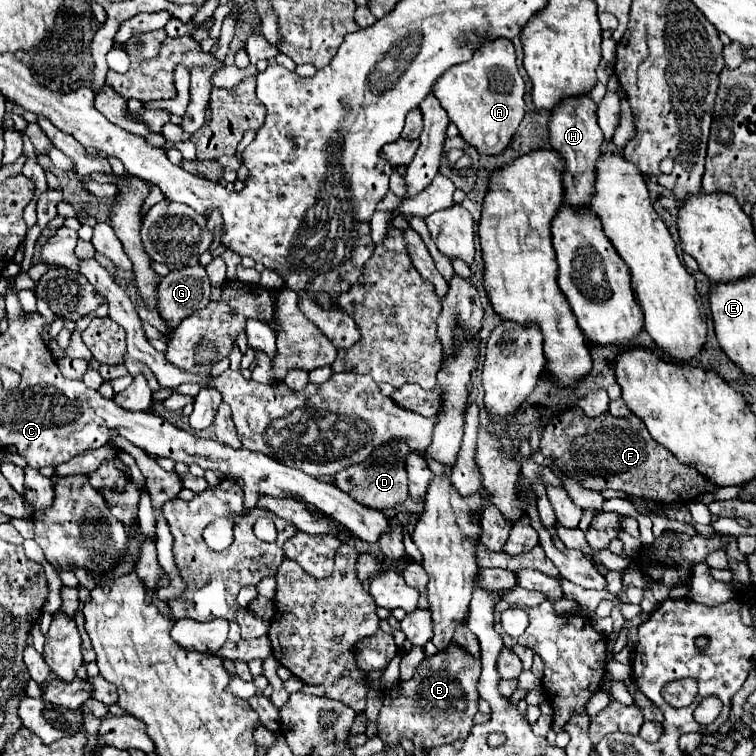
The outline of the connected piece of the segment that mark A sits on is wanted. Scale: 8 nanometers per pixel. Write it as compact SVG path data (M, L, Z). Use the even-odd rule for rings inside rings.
M495 38L493 42L481 44L475 52L473 58L465 64L457 64L449 68L435 84L433 84L433 94L441 102L443 110L449 114L449 120L459 128L459 134L475 146L483 154L501 154L511 136L515 134L517 126L521 124L525 116L525 80L521 78L517 64L515 64L515 48L509 38Z

